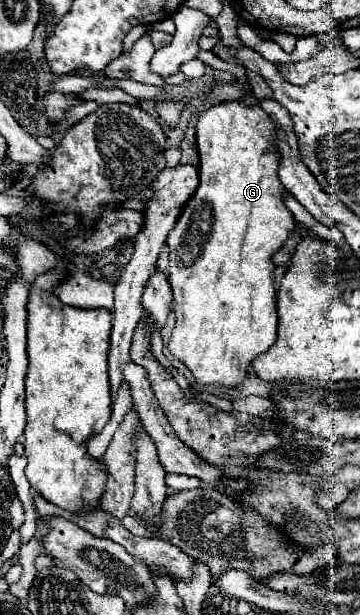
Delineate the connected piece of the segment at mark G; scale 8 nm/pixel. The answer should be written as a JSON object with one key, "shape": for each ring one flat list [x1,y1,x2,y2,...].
{"shape":[[227,101,227,103,219,103,215,107,209,107,197,123,197,147,199,147,199,189,197,193,191,197,191,201,187,203,187,207,183,209,179,223,175,225,175,229,169,233,167,237,167,245,169,245,169,283,173,289,173,303,175,303,175,329,173,335,169,339,169,351,175,359,179,359,195,377,195,381,203,387,209,385,221,385,221,387,237,387,243,383,243,379,247,377,247,367,251,365,251,361,265,353,275,341,277,341,277,305,275,305,275,289,273,289,273,271,275,265,271,263,271,255,283,245,283,241,291,235,295,221,293,215,287,211,287,207,283,205,281,193,283,193,283,185,277,177,277,147,273,143,275,139,275,127,271,123,271,119,267,117,267,113,263,109,259,109,259,105,253,107,245,107,239,101]]}

